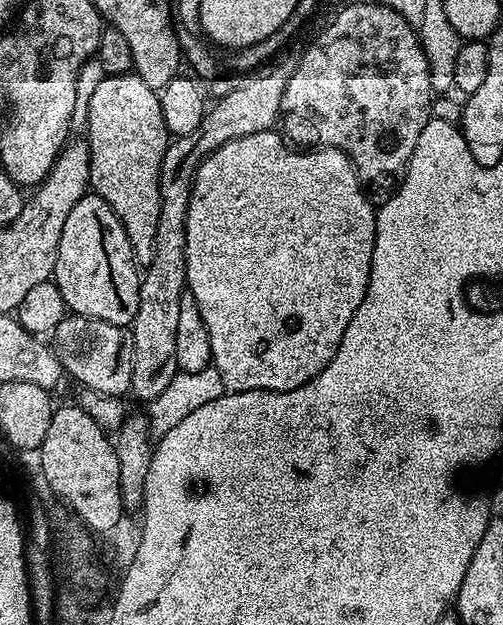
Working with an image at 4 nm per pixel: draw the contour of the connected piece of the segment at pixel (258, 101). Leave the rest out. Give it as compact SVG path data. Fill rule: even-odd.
M278 62L251 71L248 75L250 77L243 84L238 84L231 92L224 93L215 104L213 101L212 107L192 135L175 139L166 148L160 174L160 223L156 226L156 254L152 254L152 262L145 265L141 273L138 285L138 309L128 332L130 392L138 400L143 402L155 400L179 372L176 366L176 325L180 318L180 298L188 290L186 287L186 219L190 190L194 187L194 175L198 172L203 160L211 156L217 148L236 138L244 138L248 134L269 132L279 123L282 115L280 102L284 98L284 90L288 86L290 75L294 72L294 64L276 63Z

